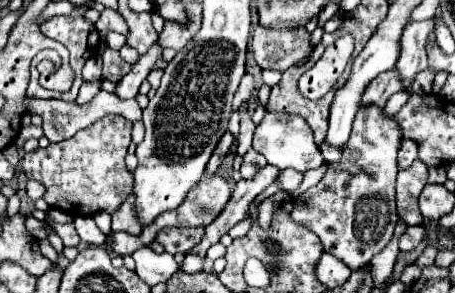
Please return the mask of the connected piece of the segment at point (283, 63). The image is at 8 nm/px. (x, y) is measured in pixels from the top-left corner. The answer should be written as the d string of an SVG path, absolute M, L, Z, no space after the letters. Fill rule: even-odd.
M256 25L252 33L254 59L262 69L286 71L312 55L310 33L304 27L296 29L272 29Z

